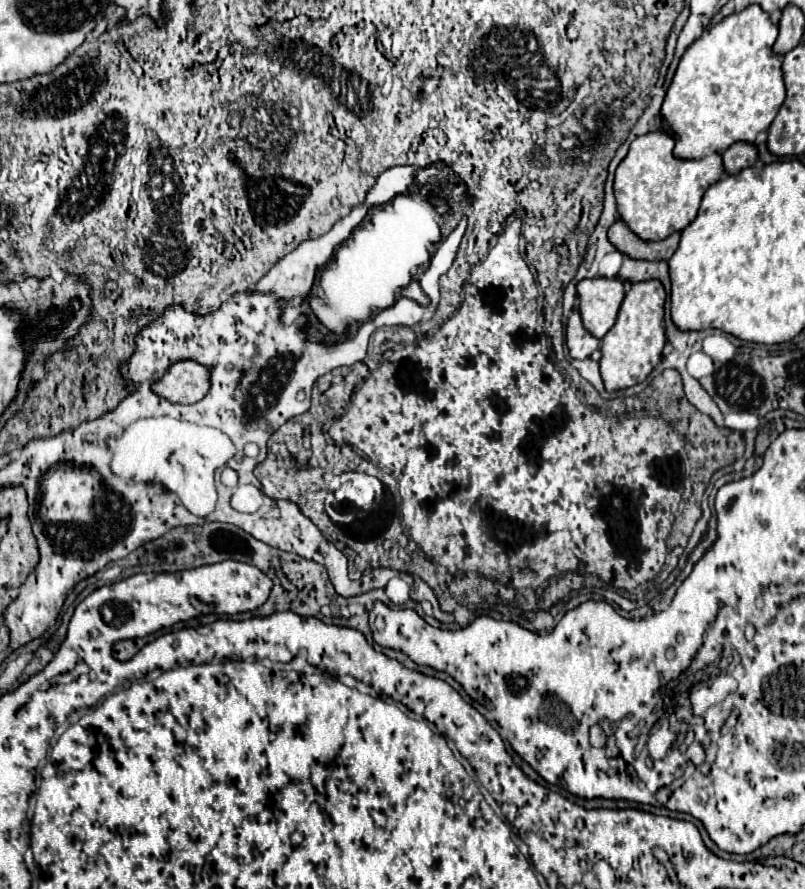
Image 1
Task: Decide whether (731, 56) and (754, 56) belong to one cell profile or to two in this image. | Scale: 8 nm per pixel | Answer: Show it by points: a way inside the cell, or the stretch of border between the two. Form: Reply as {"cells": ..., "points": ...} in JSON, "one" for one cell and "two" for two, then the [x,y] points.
{"cells":"one","points":[[744,50]]}

